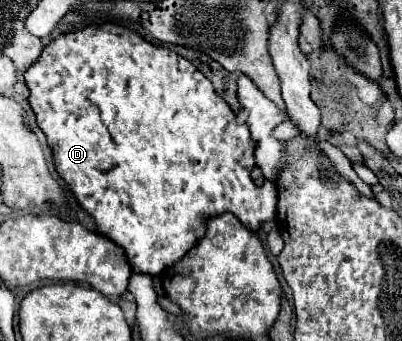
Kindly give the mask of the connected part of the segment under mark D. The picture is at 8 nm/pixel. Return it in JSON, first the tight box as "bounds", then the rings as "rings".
{"bounds":[25,24,277,276],"rings":[[[117,24],[87,26],[83,30],[73,30],[73,32],[61,34],[51,44],[47,44],[43,48],[37,64],[33,64],[25,72],[25,82],[31,92],[29,104],[37,116],[39,128],[47,136],[47,144],[53,152],[53,162],[55,162],[59,176],[67,182],[69,190],[75,194],[79,206],[95,218],[97,230],[125,250],[127,260],[135,274],[159,276],[165,268],[169,268],[177,260],[181,260],[205,236],[207,220],[213,216],[219,216],[223,212],[235,214],[241,220],[241,224],[251,232],[257,232],[265,222],[275,220],[277,188],[259,188],[259,186],[255,186],[255,182],[251,178],[251,172],[257,166],[257,162],[255,162],[255,144],[253,144],[253,138],[249,136],[249,126],[237,124],[235,112],[223,98],[219,98],[215,94],[213,84],[189,60],[181,58],[173,50],[153,46],[153,44],[145,42],[137,32],[121,28]]]}

